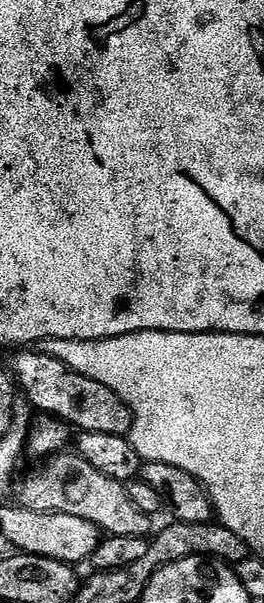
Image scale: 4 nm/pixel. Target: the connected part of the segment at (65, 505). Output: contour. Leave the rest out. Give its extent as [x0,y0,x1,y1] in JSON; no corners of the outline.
[18,452,152,538]

